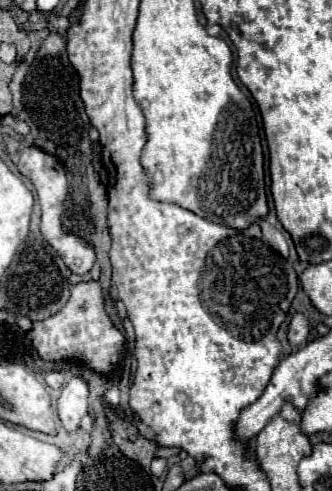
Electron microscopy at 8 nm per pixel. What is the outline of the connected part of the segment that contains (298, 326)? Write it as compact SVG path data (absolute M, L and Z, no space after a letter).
M296 313L290 321L290 329L288 329L288 341L292 347L304 345L308 341L310 335L310 323L308 317L304 313Z

